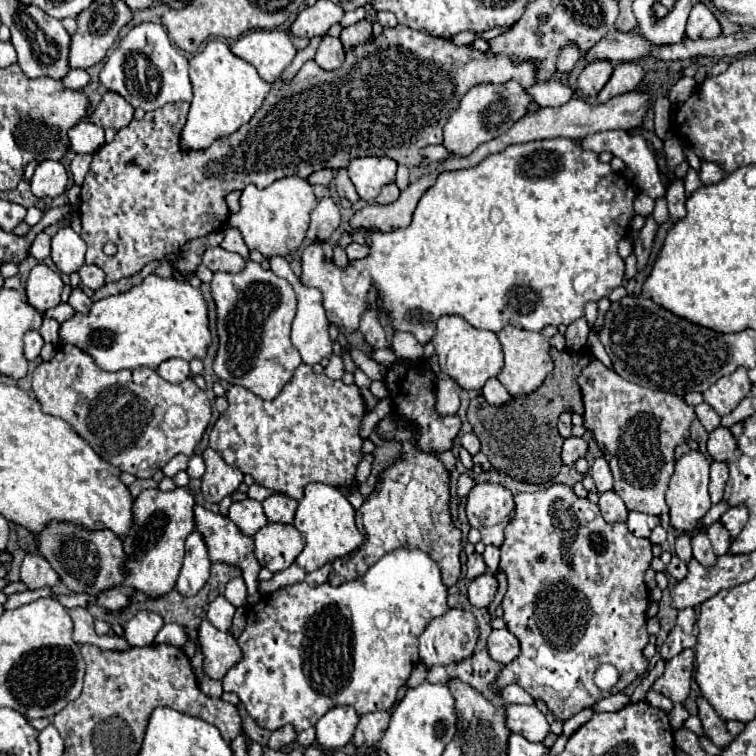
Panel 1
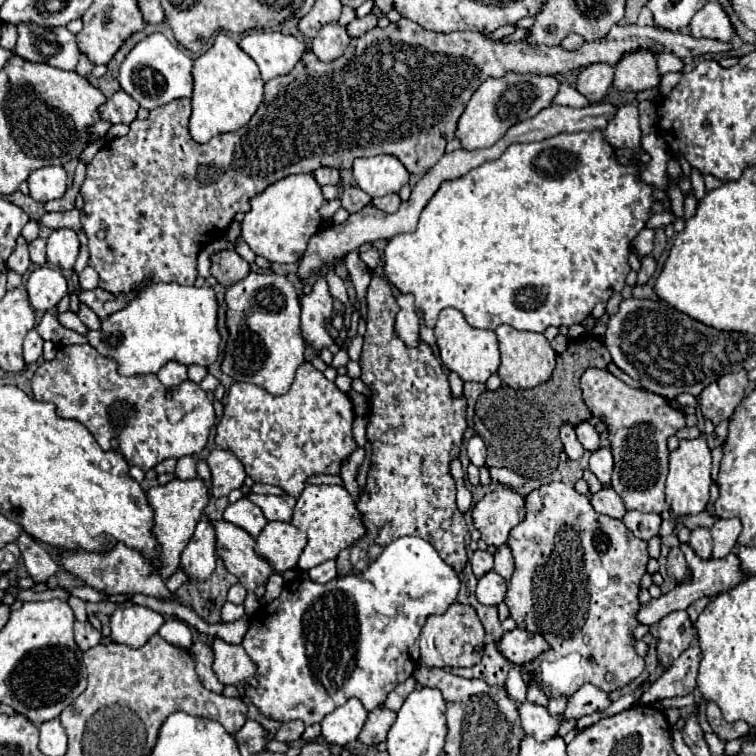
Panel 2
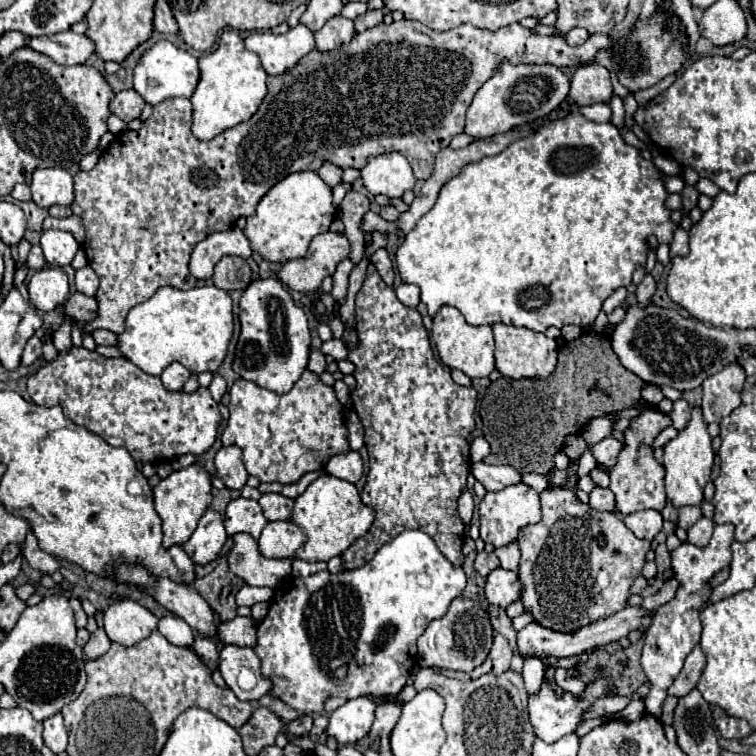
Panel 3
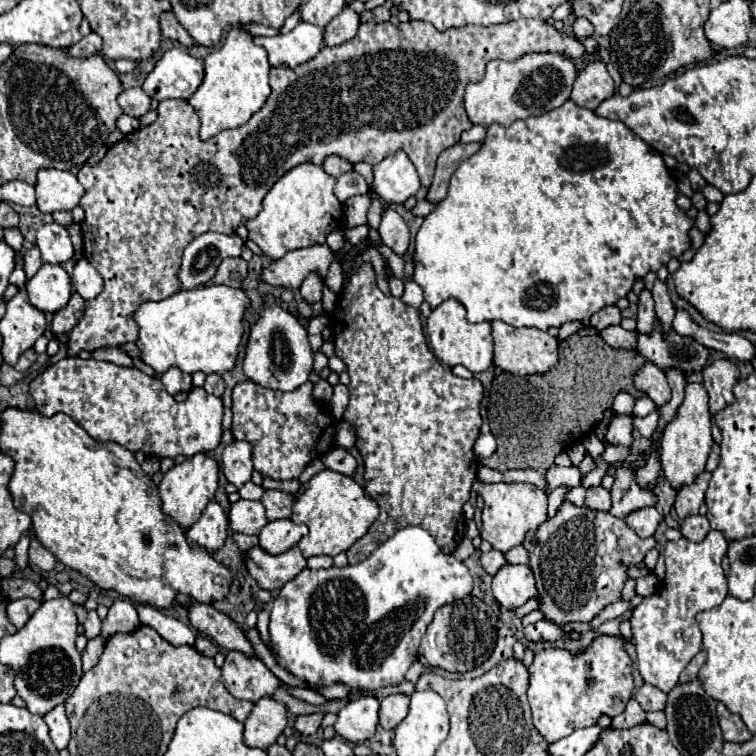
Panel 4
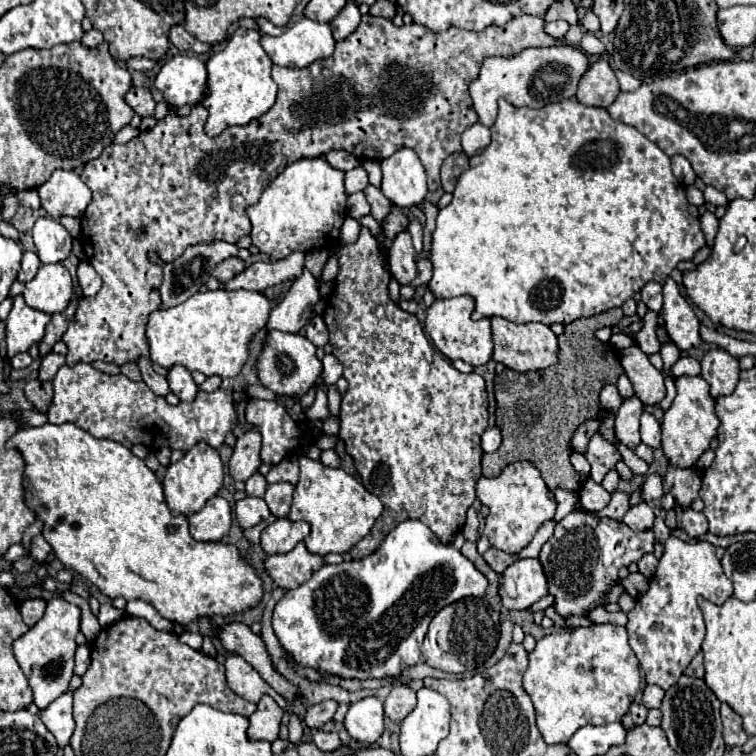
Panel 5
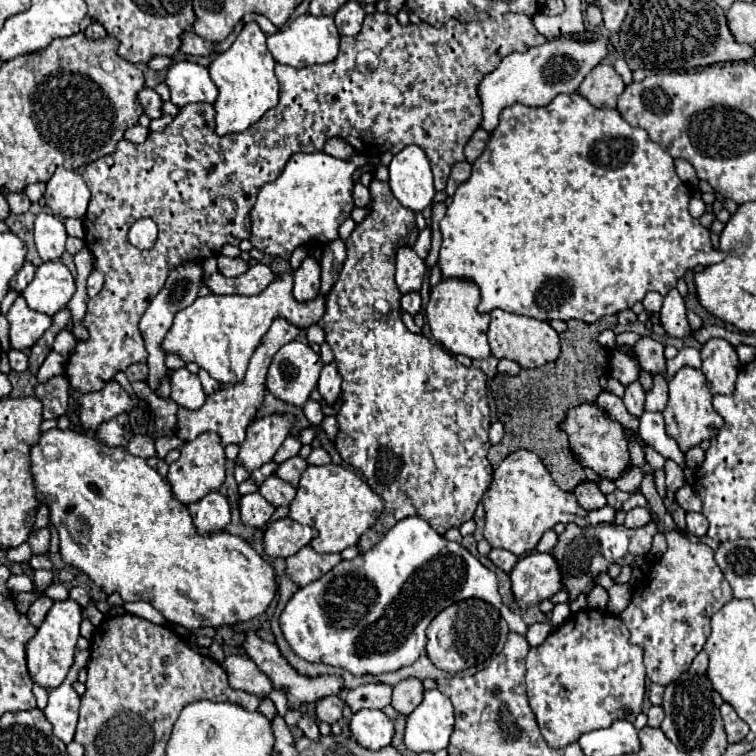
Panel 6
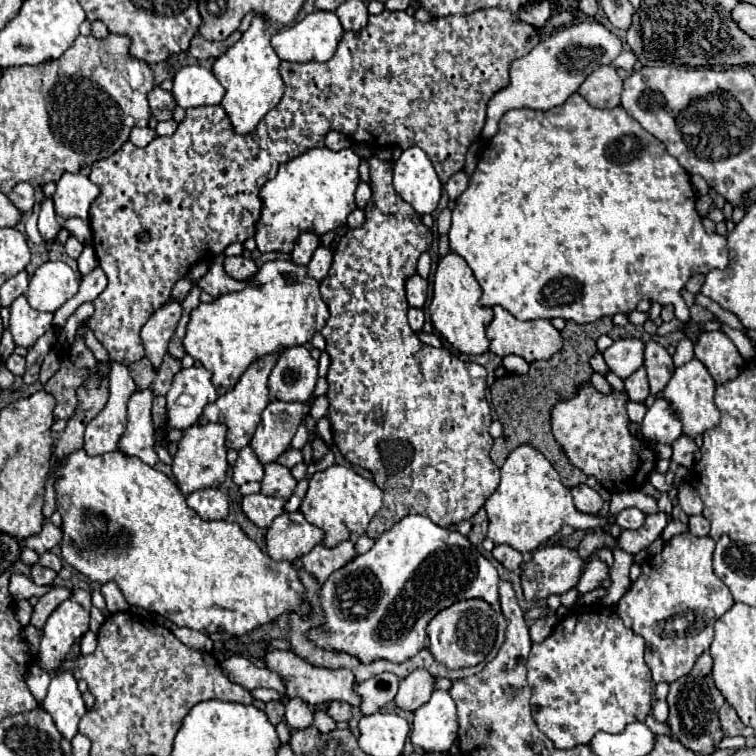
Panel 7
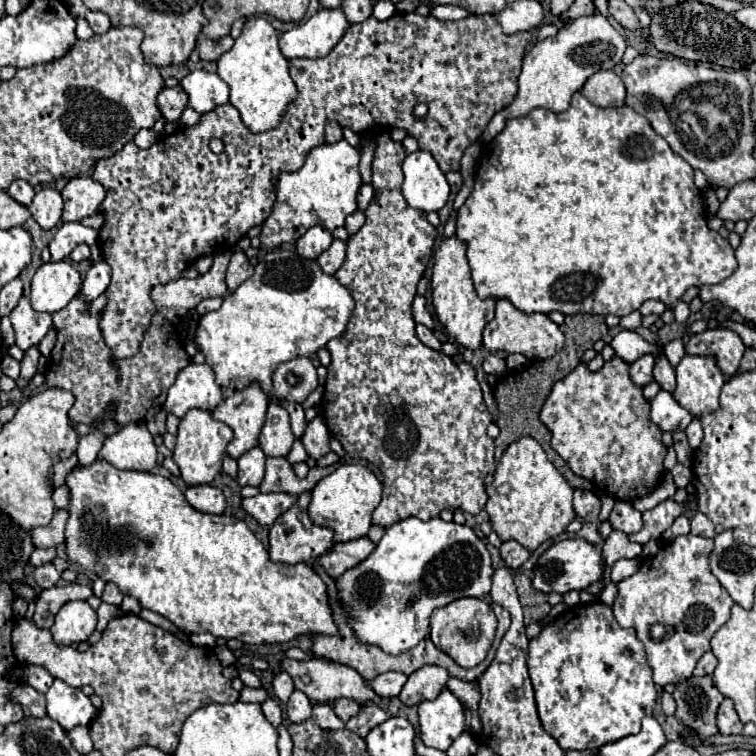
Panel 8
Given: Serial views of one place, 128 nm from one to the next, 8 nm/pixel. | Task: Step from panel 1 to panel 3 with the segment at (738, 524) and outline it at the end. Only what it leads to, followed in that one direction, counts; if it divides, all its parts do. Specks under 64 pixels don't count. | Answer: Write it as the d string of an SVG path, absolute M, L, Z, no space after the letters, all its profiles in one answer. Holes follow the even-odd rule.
M718 524L714 528L714 536L708 546L698 548L686 542L672 552L672 570L680 582L680 588L678 588L676 598L664 604L658 610L658 616L654 616L654 624L644 632L646 638L644 638L644 648L642 648L642 668L648 680L652 682L650 694L644 700L644 704L646 704L646 712L654 716L662 714L662 702L666 700L666 688L670 688L670 684L674 682L674 676L678 676L678 672L682 670L684 658L700 642L702 626L700 626L698 614L700 614L702 604L706 602L706 596L710 596L710 586L706 586L706 582L716 572L720 572L722 568L730 564L732 560L730 544L732 542L734 542L734 524Z

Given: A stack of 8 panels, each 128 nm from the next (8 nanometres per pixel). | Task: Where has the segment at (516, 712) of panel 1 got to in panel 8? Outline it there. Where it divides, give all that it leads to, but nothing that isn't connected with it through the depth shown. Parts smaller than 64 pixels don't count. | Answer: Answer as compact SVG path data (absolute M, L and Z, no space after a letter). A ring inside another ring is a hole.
M602 602L568 608L548 628L544 628L538 638L530 640L528 672L536 694L538 718L544 730L564 750L596 750L602 744L638 732L640 720L652 714L658 698L646 662L644 644L636 638L634 628L622 628L618 624L612 608Z

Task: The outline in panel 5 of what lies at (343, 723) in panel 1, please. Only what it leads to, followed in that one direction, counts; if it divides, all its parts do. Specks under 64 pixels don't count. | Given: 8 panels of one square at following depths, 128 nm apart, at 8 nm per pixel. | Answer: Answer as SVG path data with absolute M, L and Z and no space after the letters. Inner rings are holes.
M364 698L352 704L344 718L344 728L360 744L376 742L384 732L384 712L380 698Z

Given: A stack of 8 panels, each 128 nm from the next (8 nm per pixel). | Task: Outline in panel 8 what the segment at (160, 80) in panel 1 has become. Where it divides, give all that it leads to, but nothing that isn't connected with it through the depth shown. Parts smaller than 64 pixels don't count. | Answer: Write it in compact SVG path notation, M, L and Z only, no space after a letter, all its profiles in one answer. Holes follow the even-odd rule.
M192 70L188 76L180 80L182 90L188 94L188 106L200 114L214 110L228 102L228 84L212 72Z

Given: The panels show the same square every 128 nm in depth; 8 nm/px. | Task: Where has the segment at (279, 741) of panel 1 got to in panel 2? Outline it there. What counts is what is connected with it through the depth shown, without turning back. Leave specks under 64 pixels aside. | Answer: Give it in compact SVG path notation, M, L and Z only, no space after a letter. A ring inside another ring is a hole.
M294 720L294 722L286 722L286 724L282 724L282 726L278 728L278 732L276 732L274 738L280 740L280 742L286 742L286 744L292 744L292 742L300 740L302 732L304 732L304 724L302 724L302 720Z

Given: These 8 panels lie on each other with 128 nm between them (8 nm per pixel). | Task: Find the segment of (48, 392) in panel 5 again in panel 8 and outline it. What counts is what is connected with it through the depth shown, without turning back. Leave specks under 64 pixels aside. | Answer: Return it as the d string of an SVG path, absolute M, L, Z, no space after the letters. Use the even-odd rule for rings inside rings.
M232 251L216 254L212 268L198 278L180 278L166 286L156 286L152 290L156 314L152 318L152 326L144 336L140 352L134 358L118 360L116 366L108 362L110 354L104 354L104 350L96 350L106 346L96 346L96 340L102 340L102 332L98 328L98 314L92 316L86 312L88 302L74 298L66 308L54 312L54 328L58 330L58 336L56 346L50 354L50 370L46 374L46 384L50 388L68 390L70 394L74 394L74 406L68 410L68 418L72 422L94 424L96 418L106 412L108 404L116 400L116 420L120 426L126 426L130 422L144 420L148 408L164 404L166 392L174 384L176 374L190 364L190 356L180 346L178 332L172 330L178 330L182 314L198 306L200 300L212 296L226 296L228 286L225 276L231 256Z

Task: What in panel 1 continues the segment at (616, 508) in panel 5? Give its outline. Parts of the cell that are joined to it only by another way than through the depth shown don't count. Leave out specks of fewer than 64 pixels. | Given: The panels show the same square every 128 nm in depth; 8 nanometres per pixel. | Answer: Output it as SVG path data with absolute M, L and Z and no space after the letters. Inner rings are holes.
M590 358L590 364L580 372L580 390L584 400L584 426L590 428L594 440L604 450L604 458L610 464L614 476L614 492L624 500L628 510L660 516L668 512L664 502L664 494L668 488L668 480L674 472L674 448L684 444L690 438L690 424L696 418L694 406L686 404L682 396L650 390L644 386L636 386L624 378L620 378L614 370L606 368L598 358Z

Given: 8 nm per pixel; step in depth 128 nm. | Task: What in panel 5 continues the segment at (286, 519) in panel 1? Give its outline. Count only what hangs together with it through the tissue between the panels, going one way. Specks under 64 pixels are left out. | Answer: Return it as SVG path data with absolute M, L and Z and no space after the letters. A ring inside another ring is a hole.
M288 482L268 484L266 494L264 494L264 502L268 504L270 512L272 512L276 518L286 518L288 512L290 512L292 494L294 494L294 486L288 484Z

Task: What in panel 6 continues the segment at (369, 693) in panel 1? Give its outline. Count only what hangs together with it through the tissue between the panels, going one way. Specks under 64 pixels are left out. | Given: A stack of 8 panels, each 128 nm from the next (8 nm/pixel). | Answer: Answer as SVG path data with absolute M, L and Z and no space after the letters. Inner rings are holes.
M410 516L400 520L372 550L356 556L354 560L342 560L316 582L298 588L280 614L280 628L296 656L306 662L322 662L344 668L354 676L378 676L414 664L424 654L426 628L434 616L450 604L466 598L480 598L496 606L510 624L510 630L526 634L528 626L522 622L522 618L512 614L502 604L496 576L484 568L480 560L474 558L462 544L446 540L420 516Z

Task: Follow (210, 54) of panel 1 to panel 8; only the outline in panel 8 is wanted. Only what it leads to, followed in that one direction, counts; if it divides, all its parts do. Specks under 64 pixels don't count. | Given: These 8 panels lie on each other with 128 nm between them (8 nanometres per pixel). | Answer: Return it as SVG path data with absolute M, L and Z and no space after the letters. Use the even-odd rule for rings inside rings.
M262 16L250 18L234 46L218 58L218 76L230 86L230 104L240 112L242 122L254 134L274 128L274 124L282 120L286 104L298 96L288 74L288 60L278 48L278 32Z

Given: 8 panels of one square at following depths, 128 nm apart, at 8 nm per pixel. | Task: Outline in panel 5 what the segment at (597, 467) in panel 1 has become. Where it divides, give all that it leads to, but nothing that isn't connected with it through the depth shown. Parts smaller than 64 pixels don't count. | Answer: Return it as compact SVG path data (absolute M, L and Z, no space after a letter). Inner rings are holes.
M632 396L630 400L624 400L620 410L616 412L616 438L628 446L630 450L634 450L640 444L640 416L644 412L642 402Z

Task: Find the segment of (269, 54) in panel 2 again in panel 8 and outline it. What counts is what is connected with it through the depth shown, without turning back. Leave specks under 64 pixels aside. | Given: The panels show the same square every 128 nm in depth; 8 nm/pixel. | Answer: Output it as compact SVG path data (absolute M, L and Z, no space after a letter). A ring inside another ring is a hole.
M320 8L310 20L284 32L278 40L280 52L292 58L324 58L350 28L342 10Z

